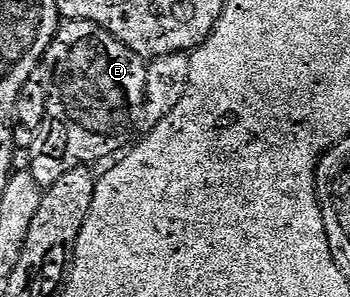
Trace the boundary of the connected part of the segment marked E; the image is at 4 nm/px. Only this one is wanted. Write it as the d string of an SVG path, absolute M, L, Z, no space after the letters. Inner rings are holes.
M68 18L61 21L57 29L57 34L53 40L52 46L48 48L45 56L45 61L52 69L52 82L50 86L50 94L47 96L46 116L43 119L42 126L36 132L35 140L28 149L30 165L28 170L32 173L35 181L38 182L41 188L52 187L58 178L64 176L71 168L81 167L84 161L90 154L94 154L105 148L108 142L114 142L118 138L126 137L141 121L141 112L145 100L146 80L147 80L147 61L145 57L135 49L121 42L108 28L102 26L93 20L79 20L77 18Z

